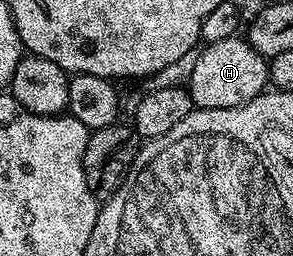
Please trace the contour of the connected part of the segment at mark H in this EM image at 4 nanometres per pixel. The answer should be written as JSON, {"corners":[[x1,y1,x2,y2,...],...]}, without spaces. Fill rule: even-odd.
{"corners":[[233,37,223,39,217,43,207,44,196,55,194,61,194,73,190,73,187,81,188,92,192,94,193,104,197,108,206,109,230,109,231,107,241,107,254,97,264,94,269,86,268,64,269,60,265,56,259,55,247,38]]}

